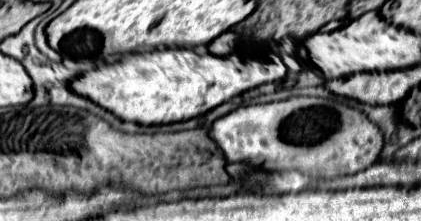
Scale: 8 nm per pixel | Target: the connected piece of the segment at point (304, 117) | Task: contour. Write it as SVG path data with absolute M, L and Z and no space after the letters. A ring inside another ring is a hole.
M290 97L284 101L238 107L236 111L216 119L208 127L208 137L222 149L228 163L246 163L256 169L300 169L308 175L334 179L340 175L354 175L378 161L384 149L384 131L368 119L366 113L342 103L338 97Z

